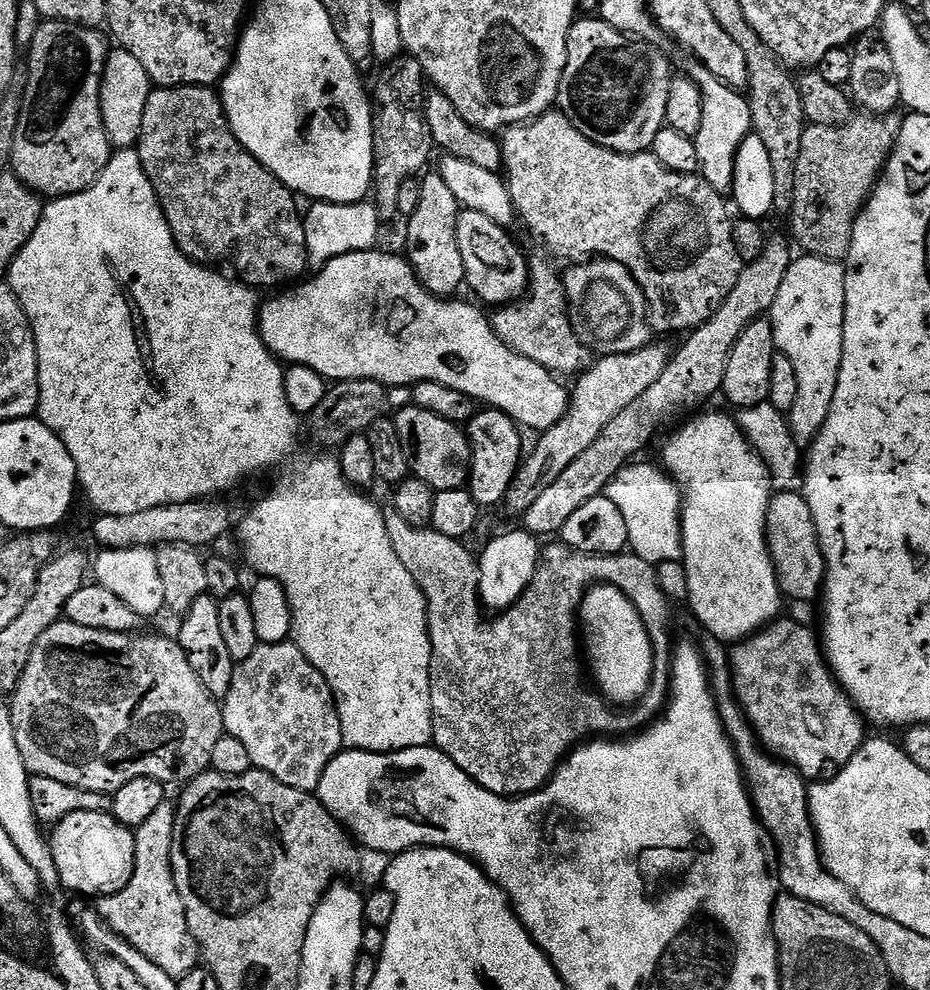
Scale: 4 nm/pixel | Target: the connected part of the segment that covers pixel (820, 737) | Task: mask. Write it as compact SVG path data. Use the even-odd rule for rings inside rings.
M777 618L754 636L741 640L731 649L732 689L748 724L756 731L756 739L777 760L796 769L805 781L819 782L838 773L863 746L866 721L844 687L836 681L824 655L822 640L796 620Z

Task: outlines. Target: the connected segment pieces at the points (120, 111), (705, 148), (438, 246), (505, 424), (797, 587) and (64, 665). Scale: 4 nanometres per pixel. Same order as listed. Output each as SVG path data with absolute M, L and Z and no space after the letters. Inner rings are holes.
M116 46L109 51L100 79L100 113L102 126L113 149L136 148L142 134L142 114L146 114L146 102L150 102L153 90L150 74L146 74L142 62L126 49Z
M692 62L686 68L686 74L696 83L702 94L702 126L698 126L698 134L694 137L698 146L699 175L704 177L718 194L727 197L732 191L734 182L734 162L744 139L752 132L752 115L747 99L737 89L723 84L706 66Z
M438 174L425 175L420 180L422 186L422 202L418 202L418 210L407 217L408 252L406 259L412 265L422 286L432 295L441 298L452 298L457 295L459 288L465 287L464 267L462 266L462 250L458 250L456 231L461 206L458 198L454 198L450 186L442 182Z
M485 407L468 421L466 431L472 447L472 468L468 471L466 485L468 493L474 502L480 504L481 509L488 510L495 504L503 505L508 492L515 485L516 474L522 467L522 457L525 455L521 429L505 412Z
M777 491L768 507L766 530L768 531L768 553L772 555L772 565L776 568L776 576L780 579L781 593L787 599L789 596L792 600L812 600L815 596L817 599L824 591L826 565L818 538L818 530L814 526L814 514L810 514L810 506L806 502L806 498L799 491Z
M61 618L57 624L50 626L50 630L46 630L46 634L42 634L42 638L38 638L30 654L30 662L26 662L26 670L20 676L10 696L14 738L17 739L22 760L32 776L54 778L54 782L66 782L66 786L74 786L87 792L111 794L122 790L126 782L134 782L134 778L154 778L165 786L171 784L183 786L195 776L200 776L211 769L214 745L218 742L218 738L226 735L221 701L212 696L210 690L206 690L206 686L202 686L198 674L194 674L194 669L190 667L179 639L140 635L136 632L90 630L90 626L78 626L66 618Z

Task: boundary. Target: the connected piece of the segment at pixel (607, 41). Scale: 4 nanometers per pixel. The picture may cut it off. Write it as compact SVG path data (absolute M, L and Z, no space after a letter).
M577 19L568 35L566 70L556 96L558 110L598 146L615 152L649 151L654 134L666 126L666 102L674 75L656 47L614 30L605 20Z

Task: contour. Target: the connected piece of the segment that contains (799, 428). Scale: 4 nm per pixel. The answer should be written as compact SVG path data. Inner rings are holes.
M807 254L793 259L786 272L786 278L779 287L778 296L770 311L774 342L777 353L794 365L798 374L798 399L786 415L788 425L792 428L794 442L802 450L811 449L818 438L826 418L830 414L830 406L834 402L834 390L838 386L838 370L842 366L842 342L844 341L844 315L846 314L846 268L841 261L823 260L821 256Z

